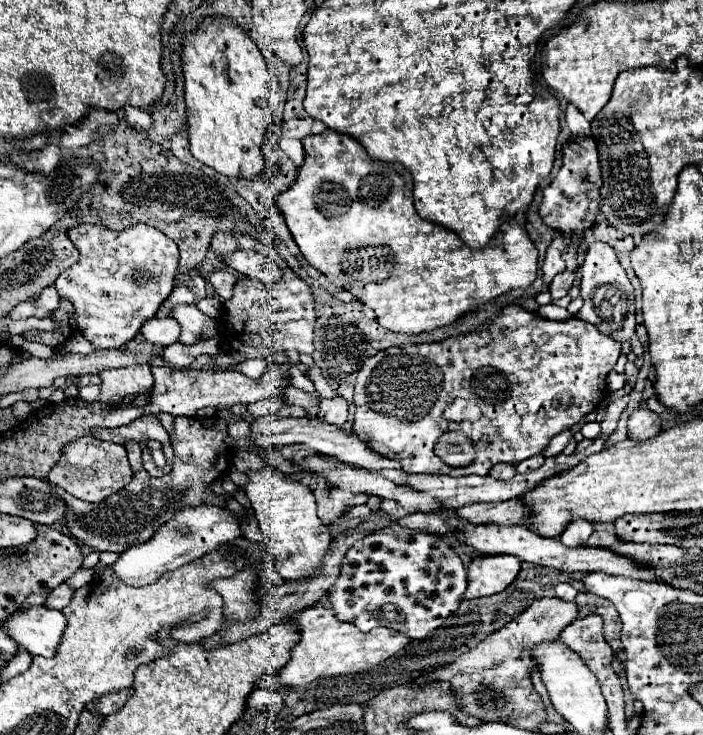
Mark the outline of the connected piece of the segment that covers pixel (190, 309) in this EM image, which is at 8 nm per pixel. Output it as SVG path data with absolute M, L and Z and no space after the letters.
M196 304L192 306L176 306L174 310L170 310L170 316L182 326L182 344L192 344L196 340L196 336L206 336L212 338L216 336L216 328L214 328L214 320L206 318Z

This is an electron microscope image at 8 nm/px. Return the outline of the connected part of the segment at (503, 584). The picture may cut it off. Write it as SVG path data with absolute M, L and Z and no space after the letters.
M478 556L468 566L468 590L464 598L482 598L506 590L518 576L522 560L514 556Z

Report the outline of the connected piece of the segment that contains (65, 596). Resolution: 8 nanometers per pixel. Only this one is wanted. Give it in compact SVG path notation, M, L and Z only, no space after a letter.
M62 582L60 586L56 586L56 588L52 590L52 594L50 594L48 600L46 600L46 606L60 610L60 608L64 608L64 606L70 604L72 594L74 594L74 590L72 590L66 582Z

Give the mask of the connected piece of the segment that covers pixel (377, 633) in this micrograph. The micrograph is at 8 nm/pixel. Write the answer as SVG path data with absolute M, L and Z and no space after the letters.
M310 606L300 610L292 618L300 628L300 642L292 650L290 662L280 670L280 680L288 686L308 686L320 676L346 676L364 672L404 650L410 644L410 638L392 630L392 628L374 628L374 632L360 632L354 624L340 622L332 608Z

